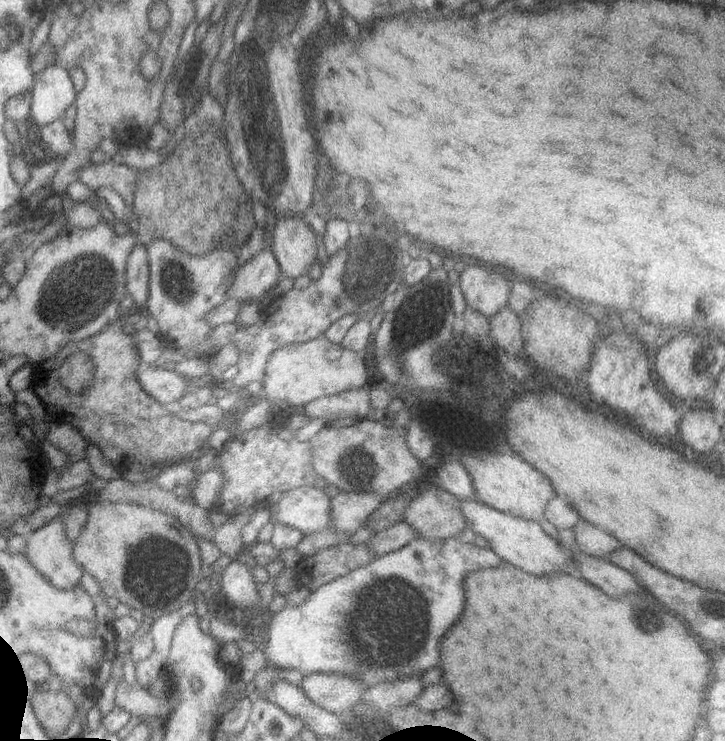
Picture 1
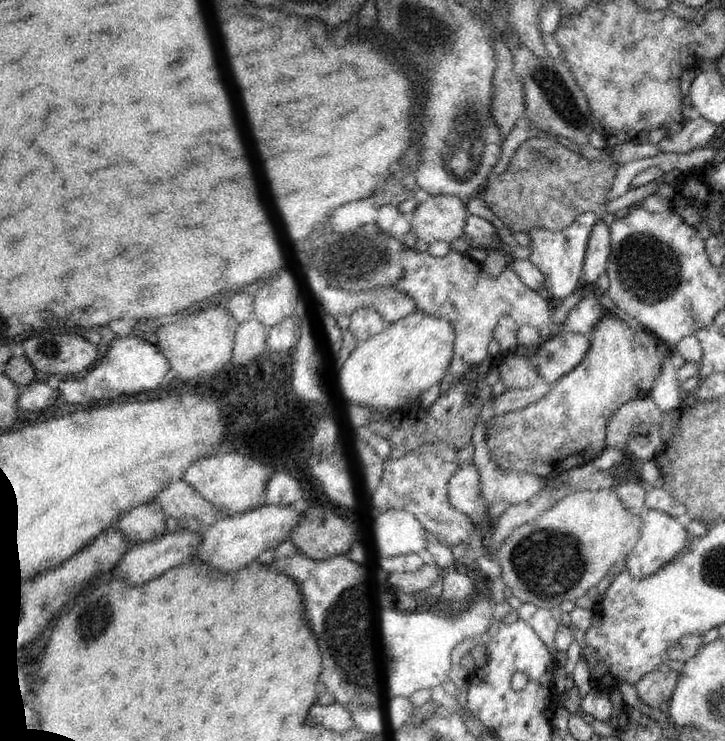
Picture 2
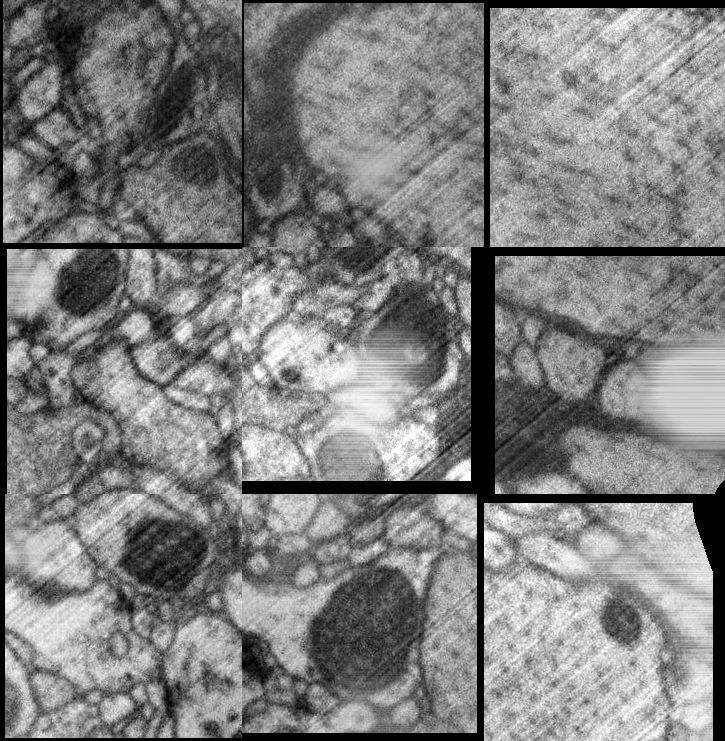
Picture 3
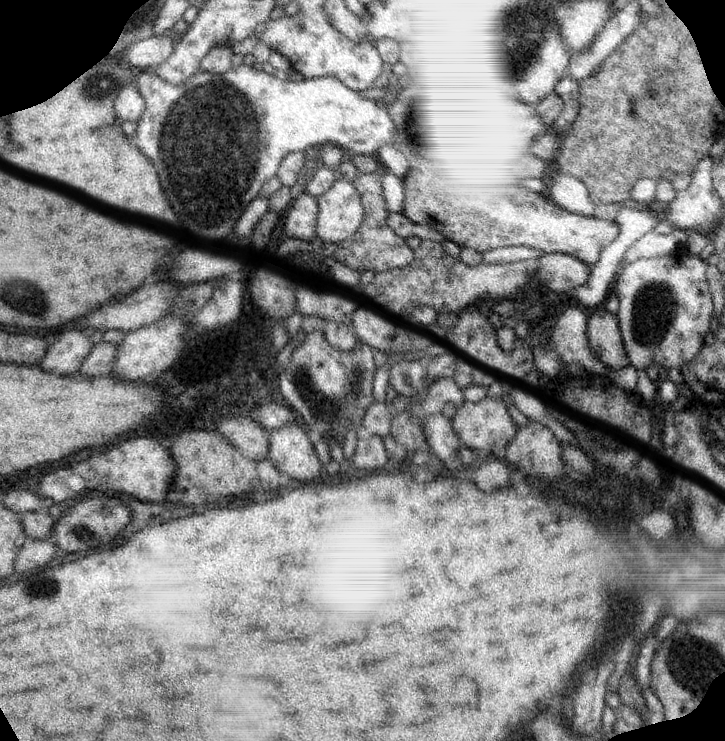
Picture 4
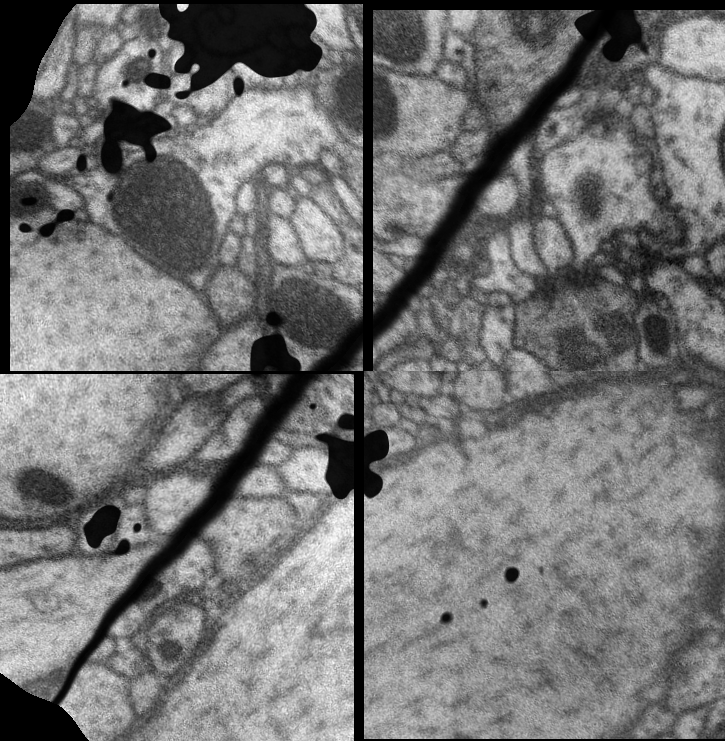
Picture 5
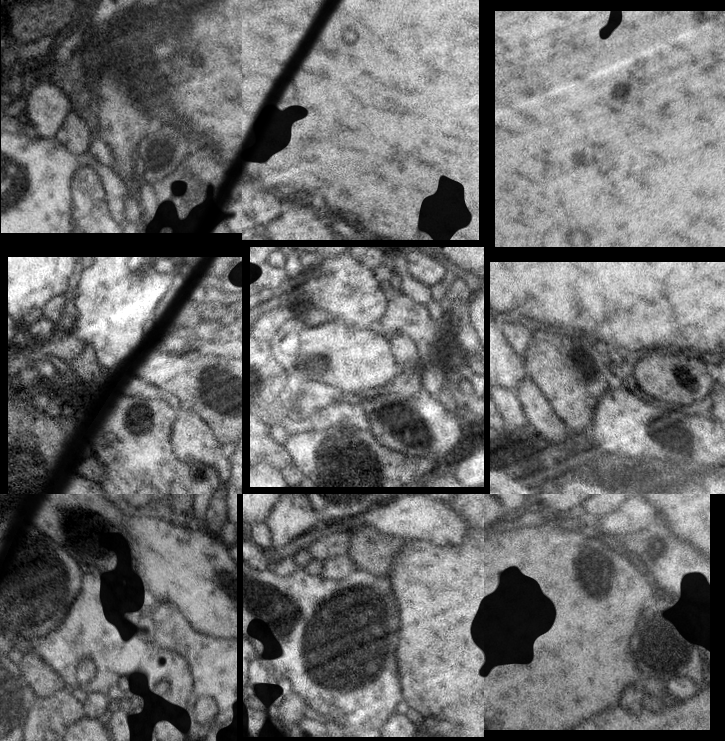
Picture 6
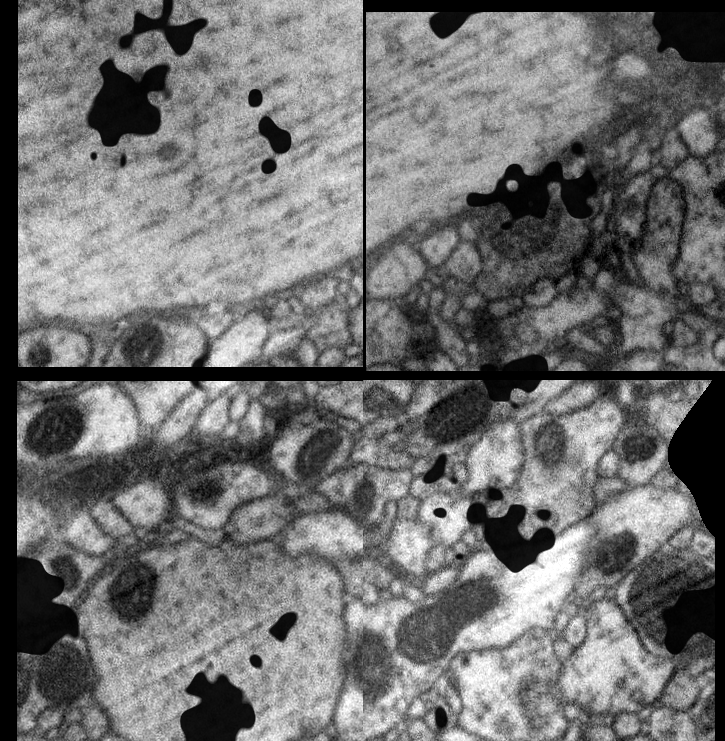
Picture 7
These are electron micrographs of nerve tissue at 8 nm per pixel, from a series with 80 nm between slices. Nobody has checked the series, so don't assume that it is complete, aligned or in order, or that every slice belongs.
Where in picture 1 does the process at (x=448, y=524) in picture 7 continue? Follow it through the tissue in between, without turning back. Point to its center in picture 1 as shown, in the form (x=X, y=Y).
(x=305, y=509)

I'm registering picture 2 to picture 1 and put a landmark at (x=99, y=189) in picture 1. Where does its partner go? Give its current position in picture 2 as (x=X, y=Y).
(x=649, y=176)

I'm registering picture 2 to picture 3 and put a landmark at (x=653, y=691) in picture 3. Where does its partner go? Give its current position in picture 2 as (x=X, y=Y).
(x=61, y=692)

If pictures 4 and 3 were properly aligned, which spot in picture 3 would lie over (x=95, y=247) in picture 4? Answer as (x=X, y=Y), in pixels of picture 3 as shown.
(x=532, y=620)

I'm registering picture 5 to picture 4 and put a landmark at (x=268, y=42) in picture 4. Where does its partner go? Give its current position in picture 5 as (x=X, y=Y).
(x=170, y=106)

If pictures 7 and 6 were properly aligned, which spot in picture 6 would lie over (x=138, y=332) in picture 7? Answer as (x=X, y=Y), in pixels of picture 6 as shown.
(x=589, y=351)

